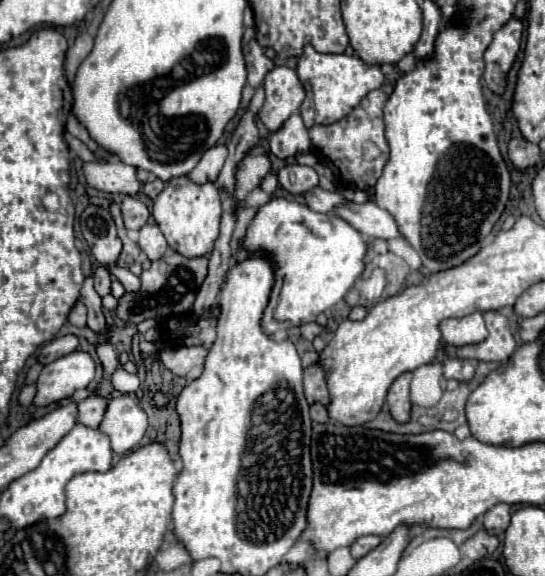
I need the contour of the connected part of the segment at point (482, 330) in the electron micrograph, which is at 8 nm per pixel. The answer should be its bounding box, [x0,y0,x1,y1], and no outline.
[439,311,487,347]

